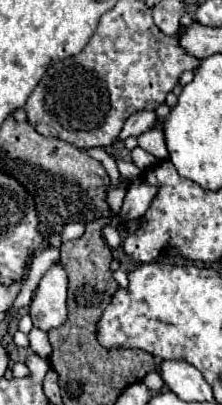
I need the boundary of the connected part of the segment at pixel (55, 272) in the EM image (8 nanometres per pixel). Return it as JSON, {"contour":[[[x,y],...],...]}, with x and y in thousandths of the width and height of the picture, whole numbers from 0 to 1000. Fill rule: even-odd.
{"contour":[[[252,649],[207,669],[207,679],[180,689],[180,704],[153,719],[135,748],[135,783],[153,793],[153,807],[225,817],[297,793],[297,723],[297,669],[279,669],[279,654]]]}

